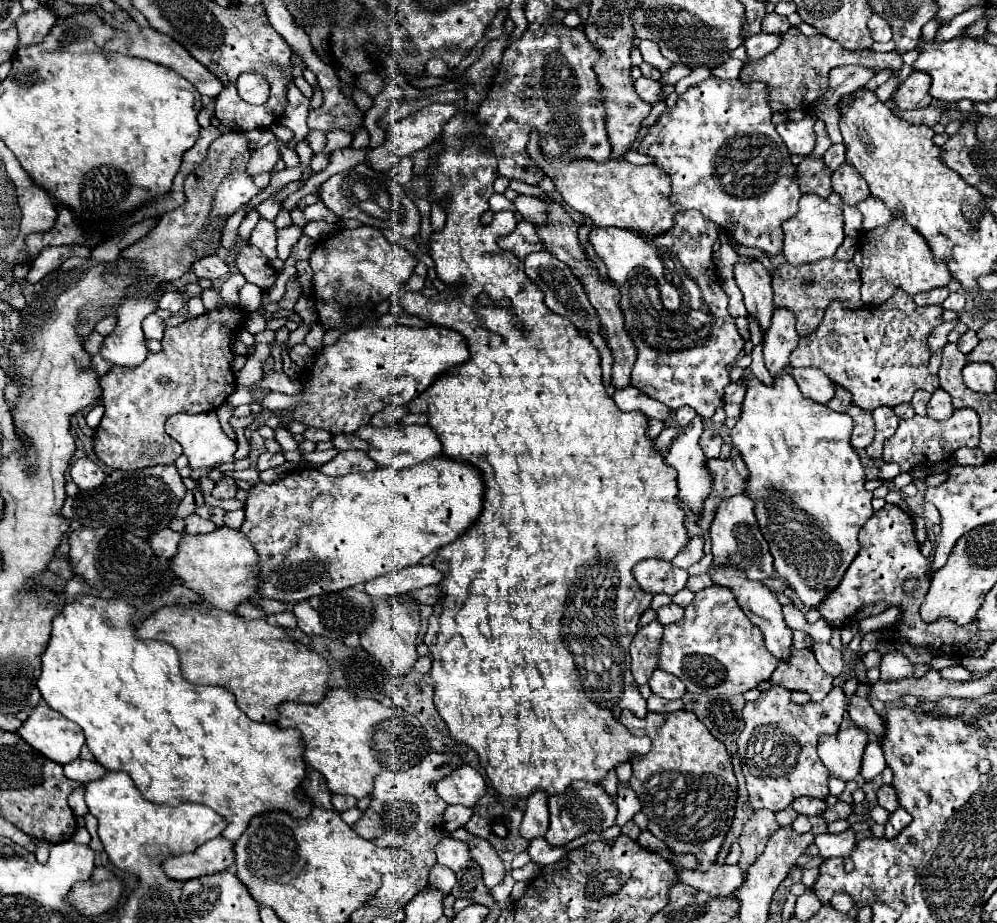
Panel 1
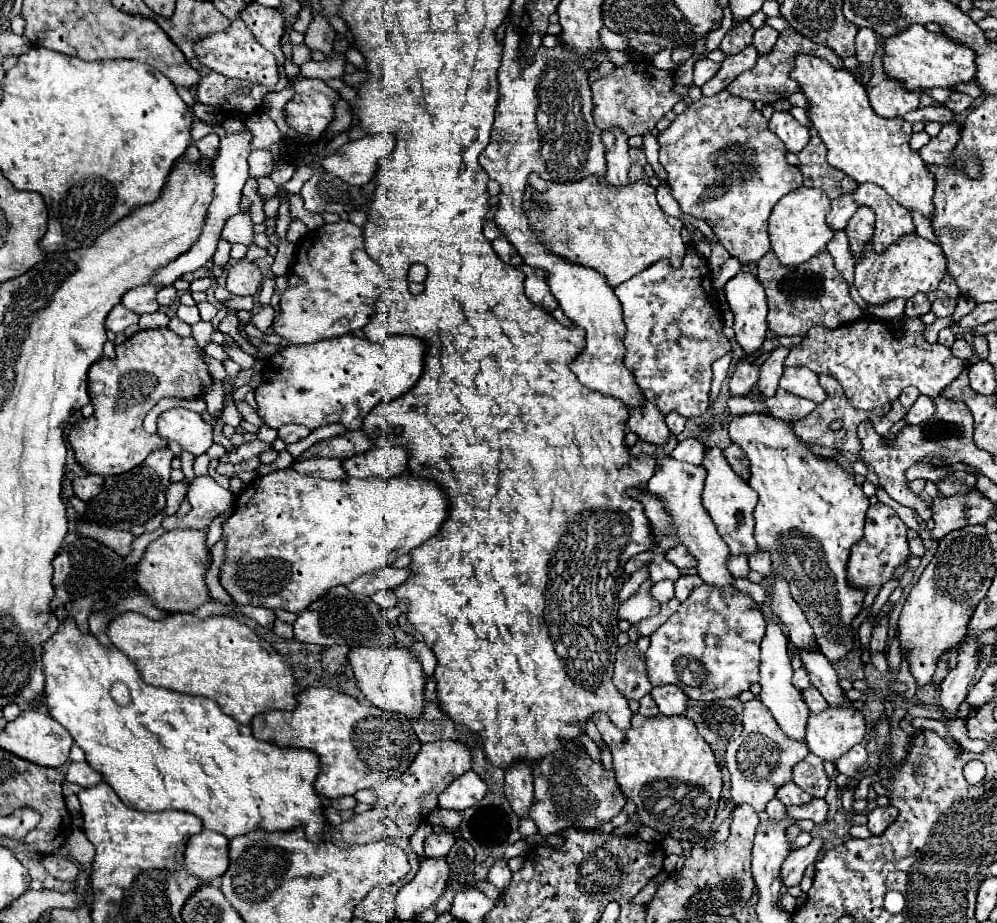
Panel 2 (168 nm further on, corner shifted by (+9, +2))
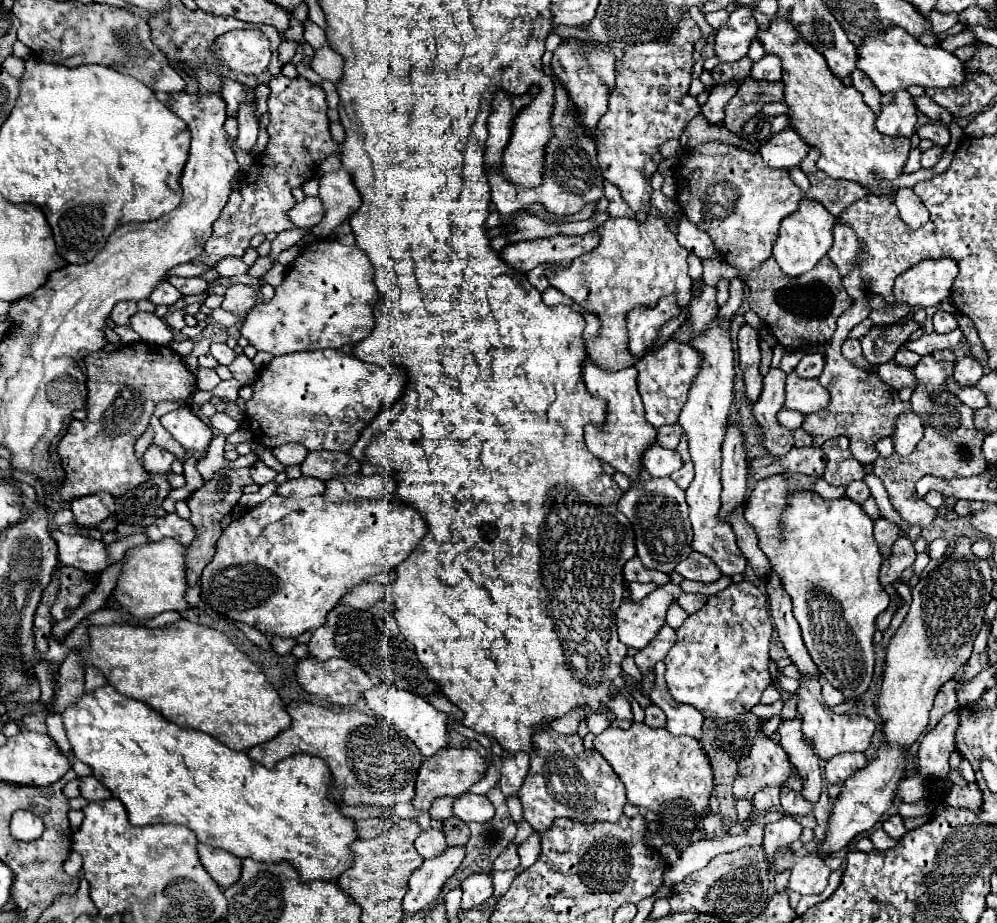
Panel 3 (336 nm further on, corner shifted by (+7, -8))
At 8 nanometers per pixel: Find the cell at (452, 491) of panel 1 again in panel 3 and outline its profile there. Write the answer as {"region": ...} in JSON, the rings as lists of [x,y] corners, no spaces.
{"region":[[[272,494],[266,502],[250,508],[248,512],[244,512],[242,518],[234,520],[228,528],[224,528],[218,544],[216,544],[216,554],[212,558],[212,562],[204,568],[200,580],[202,580],[202,600],[206,604],[212,604],[214,610],[218,610],[220,614],[250,624],[254,628],[258,628],[260,632],[274,632],[282,638],[296,638],[298,634],[316,628],[328,614],[328,610],[332,610],[340,598],[344,596],[344,592],[352,590],[354,586],[366,582],[368,578],[376,576],[376,574],[384,574],[394,570],[402,560],[406,560],[414,548],[418,548],[418,542],[422,542],[422,538],[426,536],[426,524],[424,518],[418,514],[416,508],[406,506],[404,502],[398,500],[354,500],[354,502],[328,502],[324,500],[324,496],[308,496],[302,500],[294,500],[294,498],[286,498],[280,494]]]}

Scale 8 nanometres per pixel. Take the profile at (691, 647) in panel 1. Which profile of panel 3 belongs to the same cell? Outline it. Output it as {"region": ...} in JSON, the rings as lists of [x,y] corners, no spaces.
{"region":[[[752,582],[732,584],[708,596],[704,608],[690,614],[676,630],[676,644],[664,658],[664,678],[672,698],[694,706],[706,718],[734,718],[748,712],[772,682],[768,674],[772,632],[768,596]]]}

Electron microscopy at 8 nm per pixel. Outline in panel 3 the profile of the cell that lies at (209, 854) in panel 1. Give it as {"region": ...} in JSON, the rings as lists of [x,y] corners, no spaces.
{"region":[[[198,842],[198,856],[202,866],[206,868],[206,872],[214,878],[214,882],[220,888],[228,888],[236,882],[236,878],[240,876],[240,866],[242,866],[242,858],[224,852],[220,848],[212,848],[208,844]]]}

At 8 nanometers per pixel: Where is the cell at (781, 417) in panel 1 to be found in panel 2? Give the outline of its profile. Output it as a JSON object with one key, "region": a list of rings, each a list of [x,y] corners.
{"region":[[[746,414],[734,418],[728,432],[750,460],[748,484],[758,492],[758,504],[754,508],[754,538],[758,548],[772,554],[774,570],[788,580],[792,598],[798,602],[814,630],[818,650],[830,662],[840,662],[854,648],[858,648],[858,634],[852,630],[852,620],[862,610],[866,590],[848,584],[846,564],[852,546],[864,536],[864,520],[870,506],[868,496],[862,492],[862,486],[854,482],[854,476],[848,474],[842,466],[838,466],[834,460],[822,460],[804,448],[794,436],[790,422],[778,420],[770,414]]]}

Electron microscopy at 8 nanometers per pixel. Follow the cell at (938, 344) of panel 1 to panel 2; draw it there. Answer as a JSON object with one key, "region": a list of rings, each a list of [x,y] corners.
{"region":[[[960,296],[960,298],[958,298],[958,306],[956,306],[956,312],[954,312],[952,320],[958,320],[960,316],[964,316],[964,314],[970,314],[974,308],[976,308],[976,302],[974,302],[974,300]]]}

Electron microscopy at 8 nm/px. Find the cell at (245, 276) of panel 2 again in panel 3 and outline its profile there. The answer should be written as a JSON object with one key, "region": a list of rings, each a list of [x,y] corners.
{"region":[[[232,284],[226,294],[224,294],[224,302],[222,308],[240,316],[246,316],[254,306],[258,304],[258,294],[252,286],[246,284]]]}

